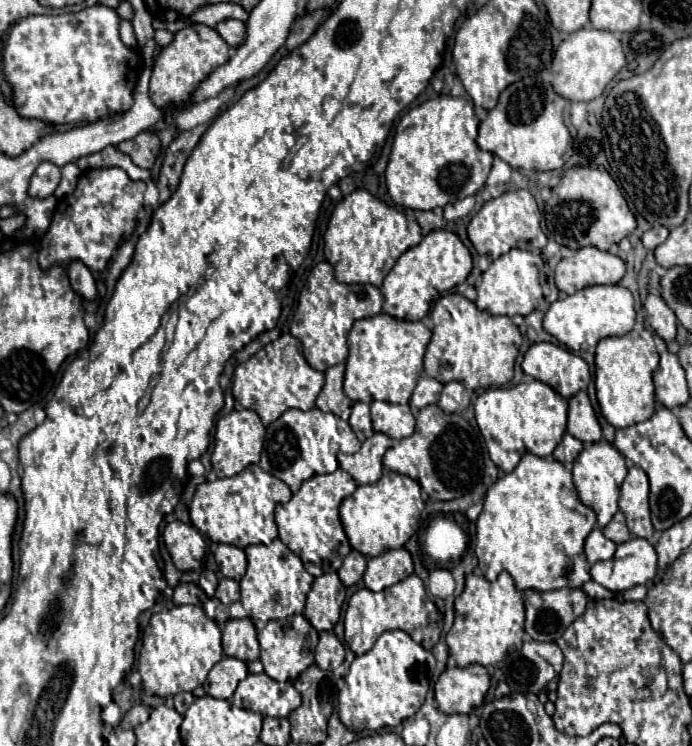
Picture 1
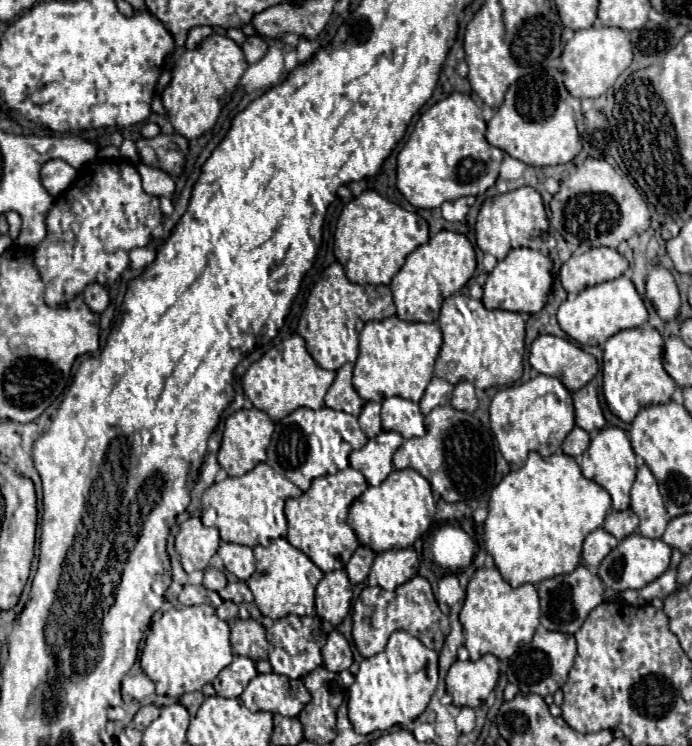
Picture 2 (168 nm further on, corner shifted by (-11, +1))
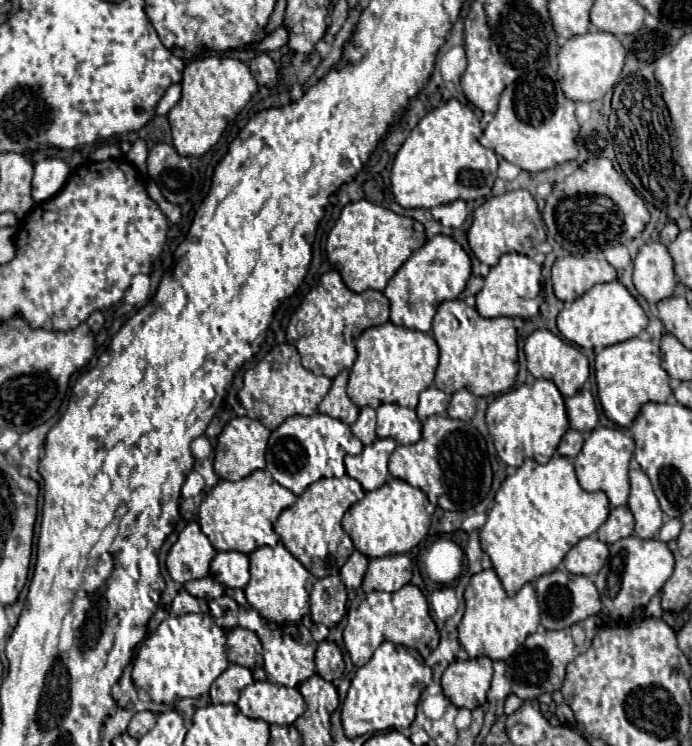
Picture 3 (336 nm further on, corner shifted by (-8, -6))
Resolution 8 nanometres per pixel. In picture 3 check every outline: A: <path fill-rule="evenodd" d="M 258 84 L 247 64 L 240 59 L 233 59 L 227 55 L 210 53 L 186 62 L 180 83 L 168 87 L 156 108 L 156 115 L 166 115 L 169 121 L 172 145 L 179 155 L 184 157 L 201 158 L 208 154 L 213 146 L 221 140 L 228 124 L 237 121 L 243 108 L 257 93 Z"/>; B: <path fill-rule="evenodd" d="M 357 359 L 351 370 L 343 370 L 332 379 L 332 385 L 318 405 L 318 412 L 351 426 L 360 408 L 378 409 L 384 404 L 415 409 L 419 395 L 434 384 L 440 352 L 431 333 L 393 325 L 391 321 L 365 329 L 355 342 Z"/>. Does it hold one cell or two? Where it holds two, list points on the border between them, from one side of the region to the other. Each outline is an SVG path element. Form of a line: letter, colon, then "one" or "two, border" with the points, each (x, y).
A: two, border (180, 83), (180, 99), (168, 111), (167, 115)
B: two, border (350, 370), (345, 391), (348, 398), (359, 408)

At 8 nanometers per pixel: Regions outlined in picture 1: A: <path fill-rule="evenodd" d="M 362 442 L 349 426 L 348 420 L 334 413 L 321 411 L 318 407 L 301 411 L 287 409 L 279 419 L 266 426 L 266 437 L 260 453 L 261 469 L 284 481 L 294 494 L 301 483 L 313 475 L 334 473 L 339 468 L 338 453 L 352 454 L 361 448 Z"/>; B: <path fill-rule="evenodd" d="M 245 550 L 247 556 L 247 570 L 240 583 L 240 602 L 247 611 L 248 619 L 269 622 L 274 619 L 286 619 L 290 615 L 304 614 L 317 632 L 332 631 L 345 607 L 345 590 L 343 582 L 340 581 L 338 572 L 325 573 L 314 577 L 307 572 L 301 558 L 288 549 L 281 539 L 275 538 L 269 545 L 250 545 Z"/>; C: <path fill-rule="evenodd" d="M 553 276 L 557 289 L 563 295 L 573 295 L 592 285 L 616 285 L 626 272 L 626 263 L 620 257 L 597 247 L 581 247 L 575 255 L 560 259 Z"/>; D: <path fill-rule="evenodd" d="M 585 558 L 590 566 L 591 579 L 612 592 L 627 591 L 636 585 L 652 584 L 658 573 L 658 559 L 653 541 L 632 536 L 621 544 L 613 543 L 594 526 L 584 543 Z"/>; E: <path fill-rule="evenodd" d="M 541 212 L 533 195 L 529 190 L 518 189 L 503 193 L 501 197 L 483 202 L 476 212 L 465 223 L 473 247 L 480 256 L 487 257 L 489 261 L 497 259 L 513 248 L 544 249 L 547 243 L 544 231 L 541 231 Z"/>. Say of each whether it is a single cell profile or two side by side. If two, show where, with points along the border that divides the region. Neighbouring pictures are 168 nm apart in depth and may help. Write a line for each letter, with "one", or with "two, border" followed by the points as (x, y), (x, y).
A: one
B: two, border (314, 577), (305, 598), (304, 613)
C: one
D: two, border (617, 544), (609, 558), (597, 560), (590, 566)
E: one

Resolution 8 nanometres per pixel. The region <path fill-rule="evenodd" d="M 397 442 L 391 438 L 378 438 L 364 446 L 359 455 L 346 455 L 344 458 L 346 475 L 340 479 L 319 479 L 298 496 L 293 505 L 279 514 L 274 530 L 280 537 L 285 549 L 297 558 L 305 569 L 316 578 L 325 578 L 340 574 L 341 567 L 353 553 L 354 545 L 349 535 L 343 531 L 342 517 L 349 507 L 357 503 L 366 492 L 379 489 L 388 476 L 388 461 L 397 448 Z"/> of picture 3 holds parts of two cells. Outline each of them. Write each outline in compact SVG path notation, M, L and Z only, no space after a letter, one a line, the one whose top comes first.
M378 438L364 446L359 455L346 455L344 458L346 474L356 479L364 491L376 491L387 480L388 461L397 445L391 438Z
M349 475L340 479L319 479L298 496L293 505L279 514L274 530L285 549L297 558L305 569L316 578L340 574L341 567L353 553L354 545L349 535L343 531L342 517L349 507L366 495L360 483Z

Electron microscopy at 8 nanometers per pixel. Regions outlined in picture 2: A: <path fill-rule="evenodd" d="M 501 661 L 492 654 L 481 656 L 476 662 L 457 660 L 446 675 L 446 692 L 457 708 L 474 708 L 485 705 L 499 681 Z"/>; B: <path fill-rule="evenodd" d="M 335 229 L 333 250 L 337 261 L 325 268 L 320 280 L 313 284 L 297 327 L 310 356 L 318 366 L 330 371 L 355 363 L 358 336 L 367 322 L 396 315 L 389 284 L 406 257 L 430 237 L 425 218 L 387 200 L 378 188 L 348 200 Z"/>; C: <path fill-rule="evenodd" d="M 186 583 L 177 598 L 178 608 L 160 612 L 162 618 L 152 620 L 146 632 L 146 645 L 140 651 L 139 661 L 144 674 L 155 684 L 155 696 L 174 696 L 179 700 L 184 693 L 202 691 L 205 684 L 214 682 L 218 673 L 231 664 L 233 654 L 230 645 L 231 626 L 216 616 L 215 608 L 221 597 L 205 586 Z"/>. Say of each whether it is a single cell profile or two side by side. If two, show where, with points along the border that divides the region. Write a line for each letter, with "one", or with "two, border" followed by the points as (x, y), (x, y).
A: one
B: two, border (336, 261), (343, 267), (347, 278), (354, 283), (362, 285), (388, 285)
C: two, border (179, 605), (187, 606), (210, 603), (215, 607)

